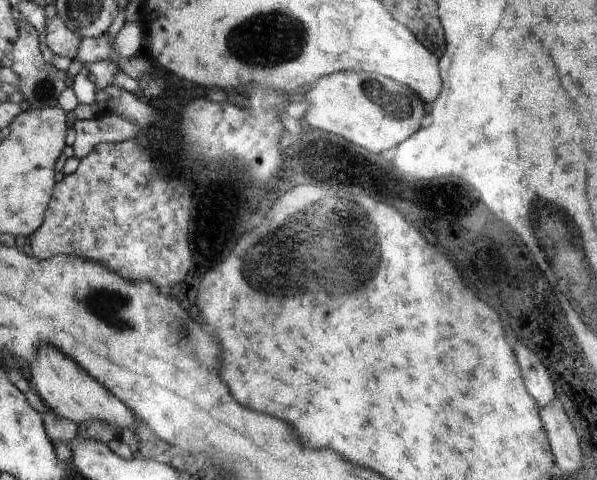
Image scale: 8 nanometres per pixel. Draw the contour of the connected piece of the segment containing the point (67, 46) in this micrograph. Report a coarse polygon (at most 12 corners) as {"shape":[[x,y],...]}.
{"shape":[[58,16],[46,19],[52,53],[74,60],[82,38]]}

